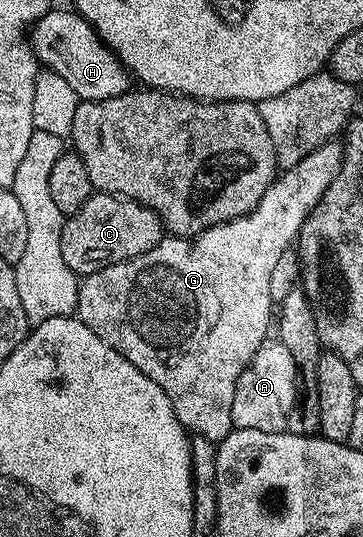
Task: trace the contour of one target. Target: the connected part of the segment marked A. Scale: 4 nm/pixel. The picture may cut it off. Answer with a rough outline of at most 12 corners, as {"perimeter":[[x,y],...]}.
{"perimeter":[[265,340],[234,390],[233,425],[285,431],[298,373]]}

